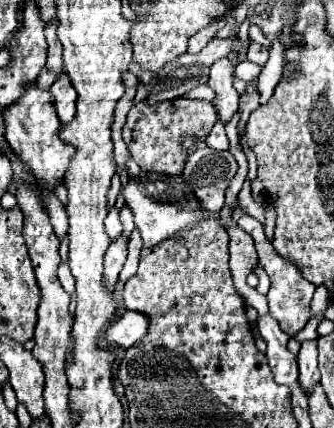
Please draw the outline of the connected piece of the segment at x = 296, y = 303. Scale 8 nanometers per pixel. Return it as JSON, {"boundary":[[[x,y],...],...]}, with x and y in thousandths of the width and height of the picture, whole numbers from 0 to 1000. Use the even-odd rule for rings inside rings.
{"boundary":[[[728,502],[716,512],[716,530],[757,554],[763,582],[769,582],[769,596],[775,596],[775,614],[793,629],[793,638],[805,643],[805,652],[811,652],[811,675],[799,685],[799,699],[805,699],[805,736],[817,736],[835,750],[835,764],[865,787],[877,787],[889,773],[901,773],[913,764],[913,755],[931,741],[931,694],[943,685],[943,666],[925,661],[901,643],[901,633],[889,633],[889,624],[877,624],[877,614],[865,614],[859,605],[841,605],[841,596],[829,596],[829,586],[817,577],[817,563],[787,540],[787,521],[781,516],[757,512],[751,502]]]}

